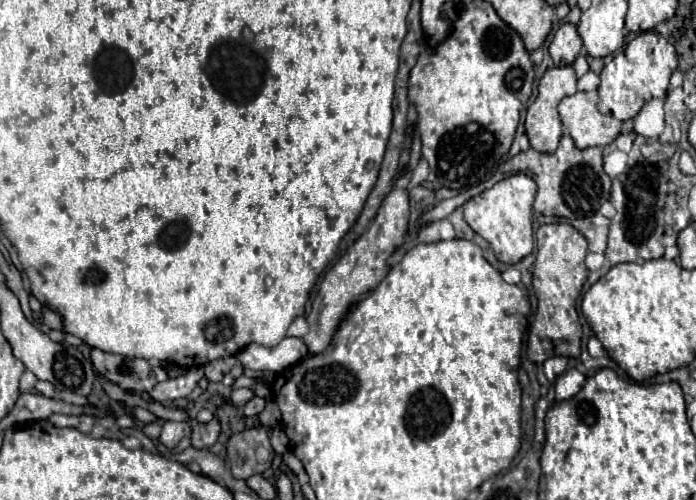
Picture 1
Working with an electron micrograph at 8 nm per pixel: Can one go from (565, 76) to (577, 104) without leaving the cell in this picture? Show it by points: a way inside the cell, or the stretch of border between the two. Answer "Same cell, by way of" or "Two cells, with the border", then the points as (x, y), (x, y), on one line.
Two cells, with the border (562, 125), (558, 113), (558, 105), (560, 104), (560, 101), (563, 100), (563, 98), (576, 94), (576, 91)

